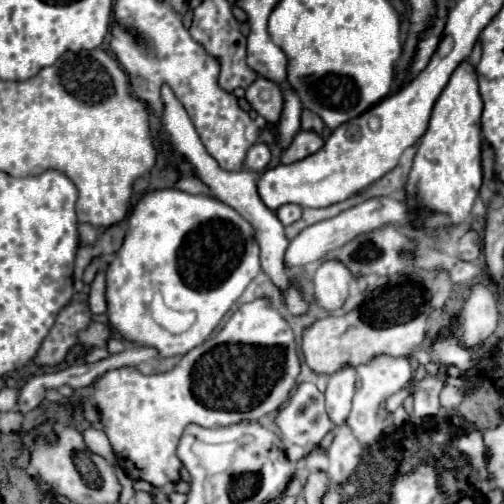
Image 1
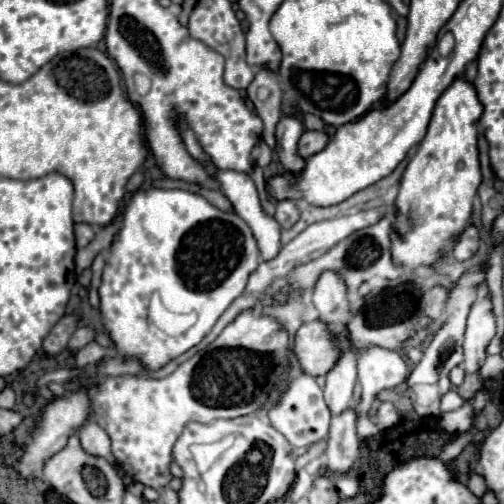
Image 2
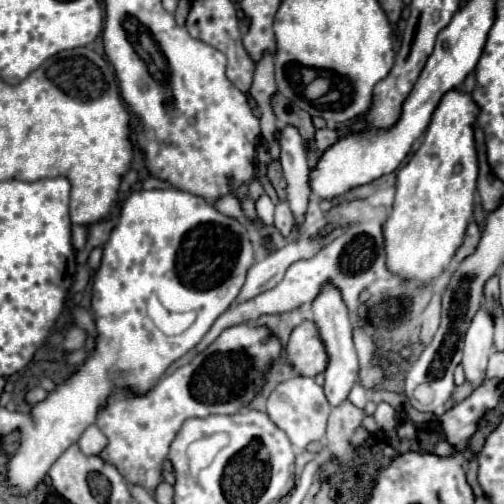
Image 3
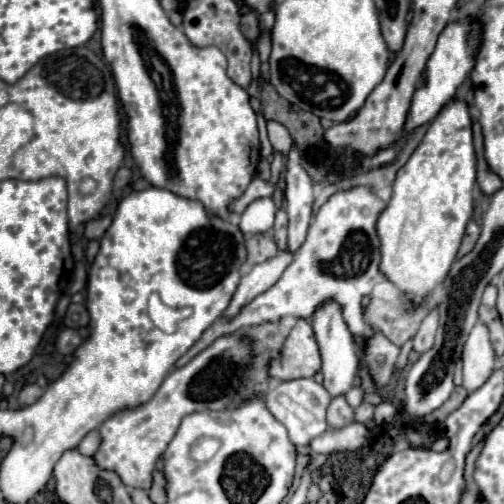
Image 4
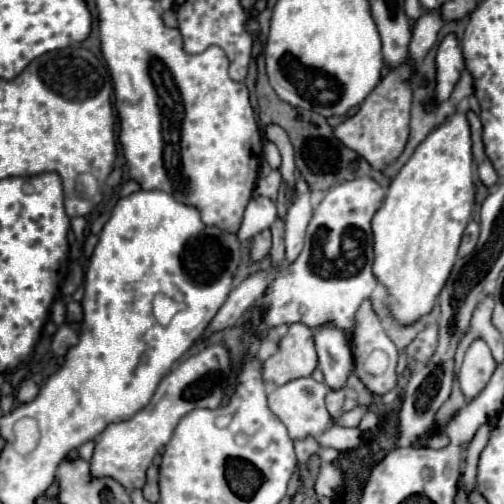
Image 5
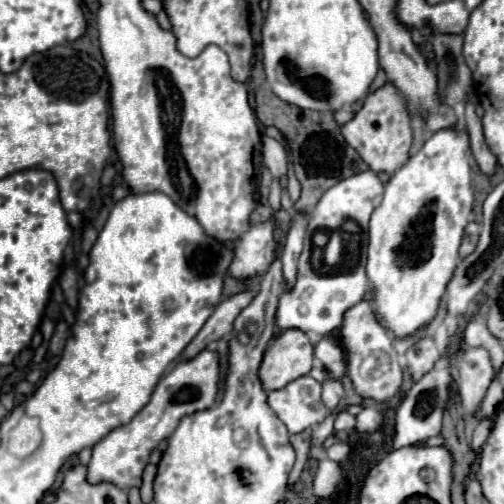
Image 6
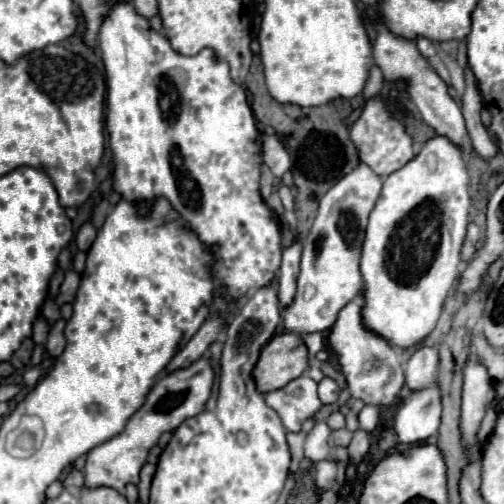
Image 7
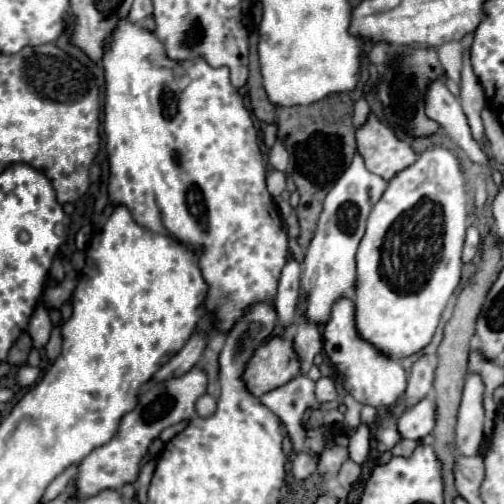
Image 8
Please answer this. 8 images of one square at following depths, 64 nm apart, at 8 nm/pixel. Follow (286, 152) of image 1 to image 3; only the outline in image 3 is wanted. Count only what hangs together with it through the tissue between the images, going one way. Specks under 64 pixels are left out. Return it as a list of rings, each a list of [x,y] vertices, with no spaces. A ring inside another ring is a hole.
[[[324,128],[324,130],[316,130],[316,136],[312,142],[306,144],[306,148],[314,148],[314,150],[326,150],[328,146],[332,146],[338,138],[340,138],[340,130],[332,130],[332,128]]]

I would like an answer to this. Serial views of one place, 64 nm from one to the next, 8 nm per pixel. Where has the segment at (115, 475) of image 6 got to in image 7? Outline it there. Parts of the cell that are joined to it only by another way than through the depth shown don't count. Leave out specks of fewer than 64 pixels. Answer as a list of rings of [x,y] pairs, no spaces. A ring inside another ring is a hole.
[[[198,358],[186,368],[178,368],[156,380],[152,392],[146,396],[144,406],[128,420],[126,428],[110,438],[108,442],[92,448],[88,452],[88,460],[84,466],[84,478],[88,488],[110,486],[118,492],[124,492],[126,484],[138,484],[140,468],[148,460],[148,452],[158,444],[158,438],[164,432],[176,430],[188,416],[196,416],[204,412],[214,384],[214,368],[208,358]]]

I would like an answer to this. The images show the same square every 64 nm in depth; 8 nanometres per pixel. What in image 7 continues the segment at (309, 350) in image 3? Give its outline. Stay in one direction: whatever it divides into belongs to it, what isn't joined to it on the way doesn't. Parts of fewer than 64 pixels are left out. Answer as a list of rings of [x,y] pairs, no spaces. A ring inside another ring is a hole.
[[[300,334],[272,336],[262,348],[254,368],[254,380],[262,394],[278,390],[308,370],[308,346]]]

